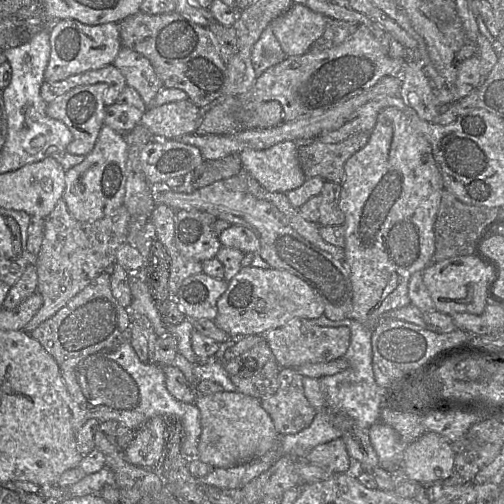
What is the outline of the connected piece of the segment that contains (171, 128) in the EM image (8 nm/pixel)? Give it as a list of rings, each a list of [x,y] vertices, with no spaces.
[[[190,99],[148,107],[140,124],[146,126],[155,138],[177,139],[196,132],[204,110]]]

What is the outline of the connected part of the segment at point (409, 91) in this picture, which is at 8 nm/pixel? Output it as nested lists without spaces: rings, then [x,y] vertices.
[[[406,60],[401,75],[399,96],[424,121],[432,123],[441,111],[441,105],[424,74],[420,60]]]

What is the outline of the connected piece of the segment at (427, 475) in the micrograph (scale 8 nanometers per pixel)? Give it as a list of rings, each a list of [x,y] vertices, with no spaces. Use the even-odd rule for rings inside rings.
[[[426,432],[410,443],[403,453],[406,475],[419,484],[448,479],[454,467],[451,443],[434,432]]]

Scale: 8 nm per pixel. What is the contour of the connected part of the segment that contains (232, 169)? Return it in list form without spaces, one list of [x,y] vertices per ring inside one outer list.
[[[231,154],[216,160],[204,160],[193,171],[194,189],[208,186],[216,181],[230,178],[241,173],[243,165],[239,154]]]

